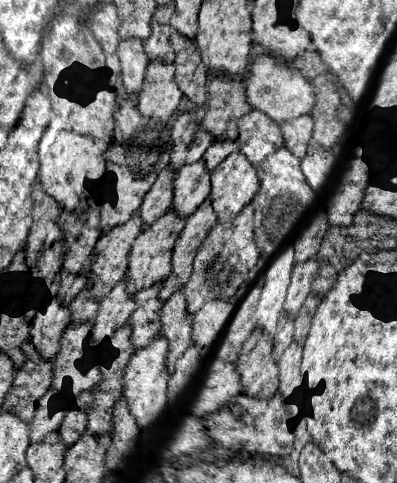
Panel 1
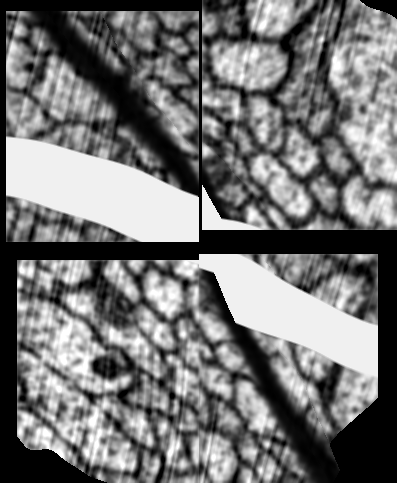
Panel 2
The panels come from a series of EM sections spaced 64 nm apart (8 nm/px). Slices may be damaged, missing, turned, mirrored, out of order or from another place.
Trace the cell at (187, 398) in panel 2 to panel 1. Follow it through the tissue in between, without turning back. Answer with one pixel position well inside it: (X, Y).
(110, 264)

